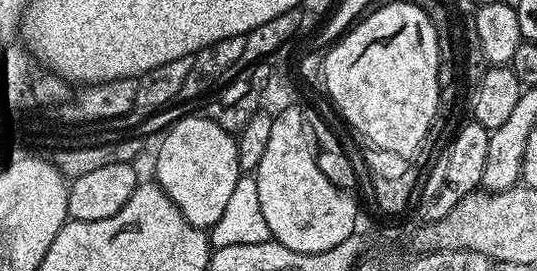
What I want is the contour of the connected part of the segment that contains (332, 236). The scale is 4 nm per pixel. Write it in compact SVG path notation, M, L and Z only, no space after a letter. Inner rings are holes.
M296 105L275 116L271 136L265 145L265 157L261 157L261 165L253 174L257 181L257 194L261 196L261 213L265 213L272 239L285 245L285 249L293 249L297 253L321 253L325 249L333 249L333 245L341 245L341 241L356 234L355 203L348 192L338 191L327 180L325 173L317 169L313 144L309 138L309 123L303 120L301 108Z

